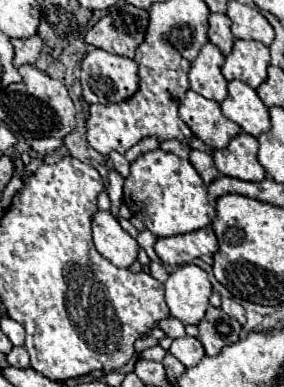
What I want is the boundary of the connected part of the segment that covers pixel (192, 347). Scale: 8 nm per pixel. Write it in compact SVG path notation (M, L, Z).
M183 336L183 338L175 338L169 352L183 362L187 368L193 368L195 364L199 364L199 360L203 360L205 352L203 352L203 344L197 338L191 336Z

